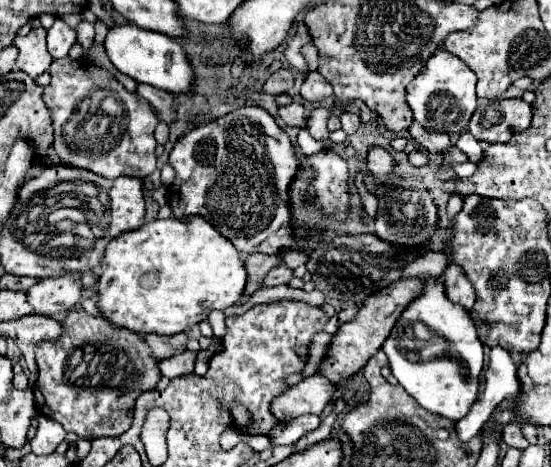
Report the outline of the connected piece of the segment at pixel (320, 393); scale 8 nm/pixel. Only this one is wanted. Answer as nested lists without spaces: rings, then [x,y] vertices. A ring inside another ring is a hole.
[[[317,372],[273,400],[273,412],[281,422],[289,422],[303,414],[321,414],[337,388],[337,384],[331,384],[331,380]]]

